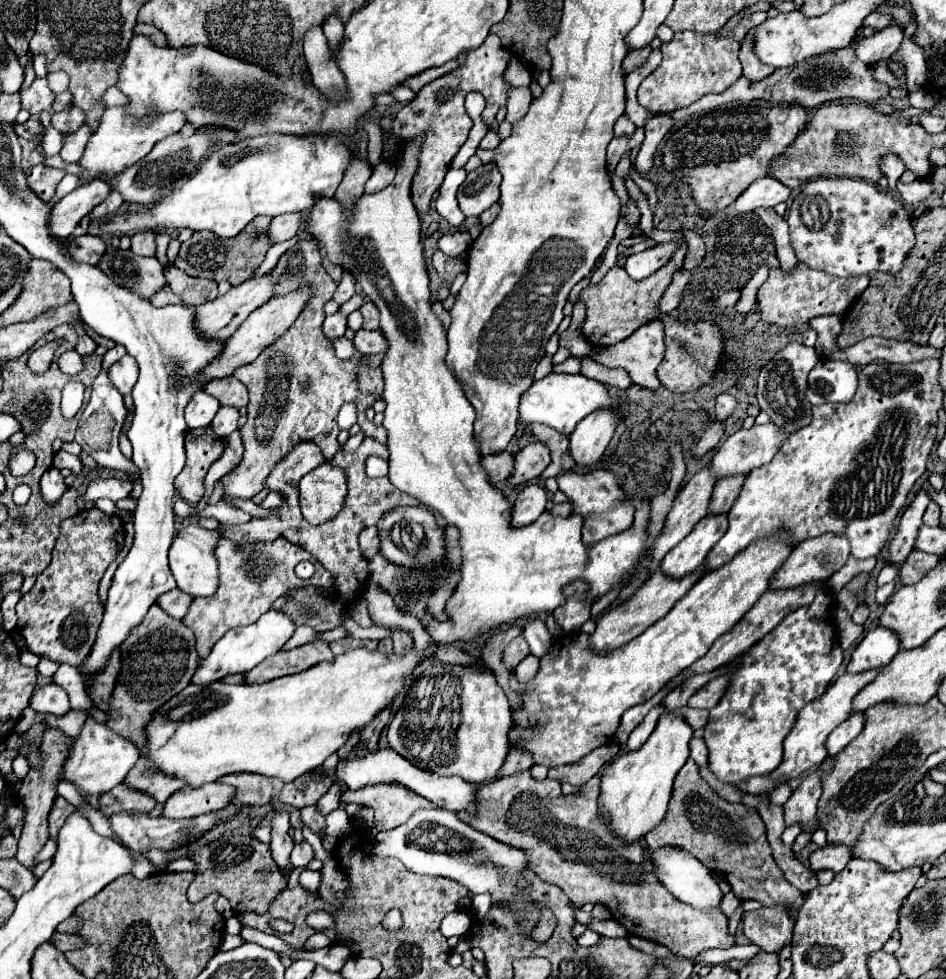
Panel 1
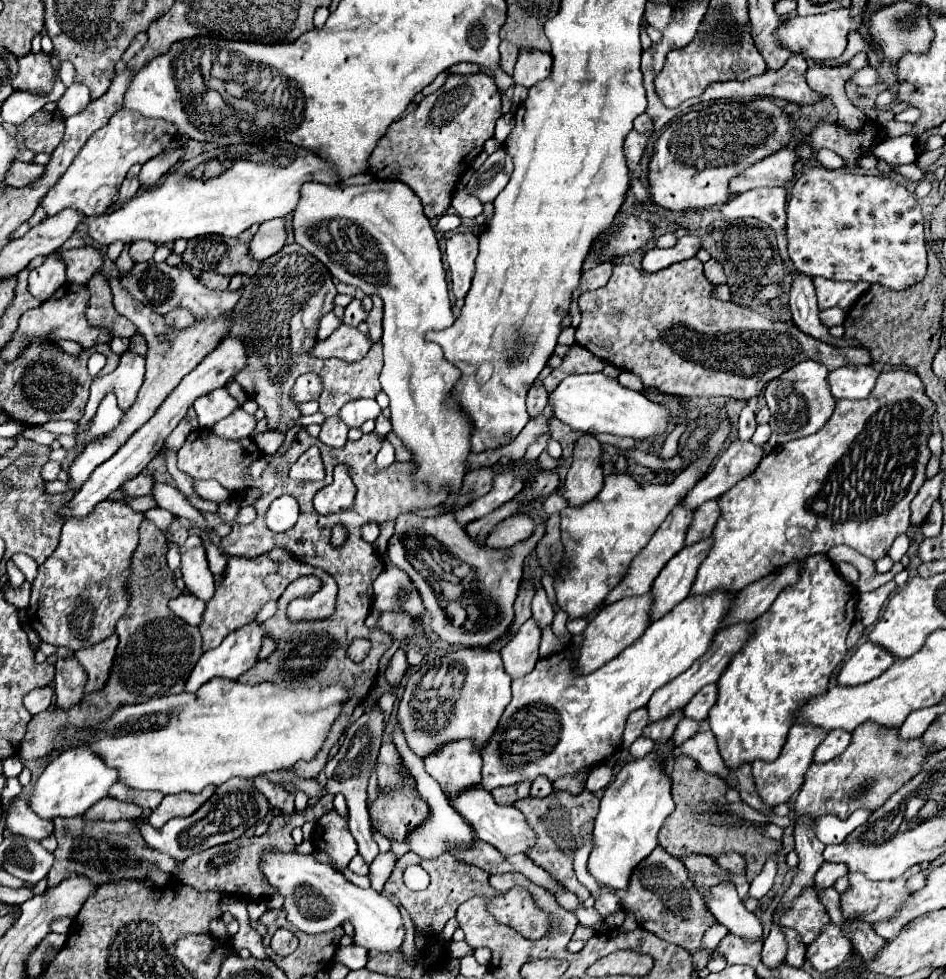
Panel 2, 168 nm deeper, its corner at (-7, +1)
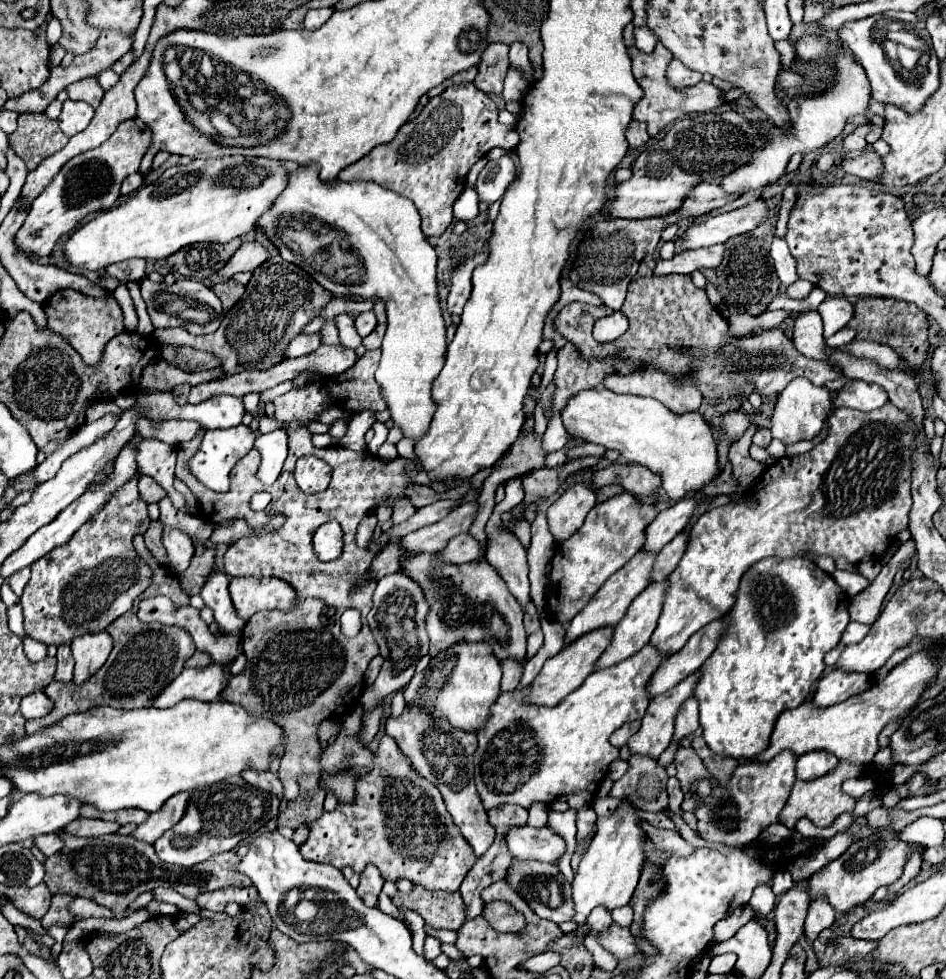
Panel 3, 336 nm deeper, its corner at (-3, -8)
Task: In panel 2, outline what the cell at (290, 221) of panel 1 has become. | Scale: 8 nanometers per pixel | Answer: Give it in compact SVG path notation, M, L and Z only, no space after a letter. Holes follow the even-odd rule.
M282 218L268 220L268 222L260 224L258 232L254 234L254 238L250 242L250 256L254 256L254 260L262 262L262 260L270 258L272 254L276 254L278 248L282 248L284 244L286 244L284 220Z

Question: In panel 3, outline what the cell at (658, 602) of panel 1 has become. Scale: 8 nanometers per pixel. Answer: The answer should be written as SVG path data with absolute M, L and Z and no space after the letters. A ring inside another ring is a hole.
M614 627L594 629L594 631L586 633L584 637L578 637L578 641L572 641L570 645L566 645L558 655L550 657L544 663L540 675L532 681L532 697L530 697L530 701L542 703L542 705L556 705L568 693L576 691L584 683L584 679L594 671L598 657L602 657L602 653L608 649L612 637L614 637Z

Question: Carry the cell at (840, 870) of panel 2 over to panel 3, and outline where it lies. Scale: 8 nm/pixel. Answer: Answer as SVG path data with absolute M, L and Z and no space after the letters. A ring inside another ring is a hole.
M822 895L822 897L818 897L818 901L810 903L810 911L808 911L806 925L804 925L804 937L808 941L812 941L822 929L830 927L832 923L834 923L834 909Z

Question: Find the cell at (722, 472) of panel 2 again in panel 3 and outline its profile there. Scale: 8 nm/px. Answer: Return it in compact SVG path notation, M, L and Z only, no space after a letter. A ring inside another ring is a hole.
M680 499L676 505L664 509L658 513L658 517L652 521L652 525L646 529L646 545L644 549L660 551L672 537L676 537L690 521L692 513L696 509L694 499Z

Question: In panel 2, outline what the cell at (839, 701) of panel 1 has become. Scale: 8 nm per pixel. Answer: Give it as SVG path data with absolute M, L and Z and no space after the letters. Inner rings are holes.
M794 724L788 732L788 738L786 738L786 744L778 756L778 760L774 762L764 762L764 760L756 760L752 764L752 778L754 778L754 784L756 784L756 792L760 796L760 800L774 808L782 802L788 802L790 796L802 786L804 782L804 774L806 770L810 768L812 764L812 756L814 756L814 748L822 742L822 738L826 736L824 730L820 728L812 728L812 726L798 726Z

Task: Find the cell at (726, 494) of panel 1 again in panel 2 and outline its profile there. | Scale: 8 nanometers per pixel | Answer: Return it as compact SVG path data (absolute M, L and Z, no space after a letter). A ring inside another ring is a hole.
M710 500L710 502L702 504L700 508L696 508L694 516L692 516L692 522L690 522L688 530L686 530L686 544L684 546L690 546L690 544L696 544L700 540L710 538L718 516L720 514L718 514L716 500Z

